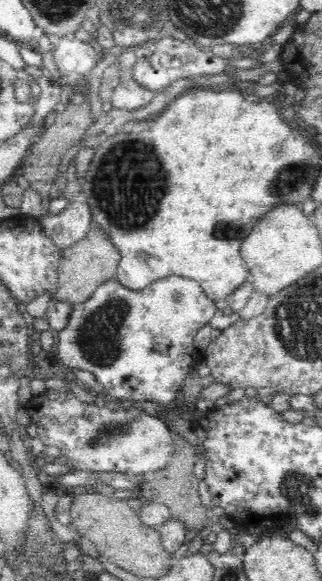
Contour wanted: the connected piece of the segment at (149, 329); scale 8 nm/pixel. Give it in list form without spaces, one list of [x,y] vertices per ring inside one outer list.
[[[171,275],[170,277],[159,279],[155,281],[151,286],[145,287],[145,289],[133,290],[125,287],[116,279],[105,281],[99,285],[93,295],[89,299],[86,299],[83,303],[76,303],[71,305],[69,325],[59,331],[58,337],[58,355],[64,368],[79,368],[89,373],[93,373],[93,377],[97,380],[98,385],[103,389],[103,395],[108,399],[115,399],[128,403],[130,401],[151,401],[156,404],[161,404],[167,409],[177,410],[177,397],[179,391],[181,391],[181,385],[187,377],[187,373],[193,369],[193,363],[195,363],[195,334],[204,325],[209,323],[211,317],[216,313],[215,301],[209,299],[209,296],[203,291],[201,285],[187,277],[181,277],[179,275]]]

